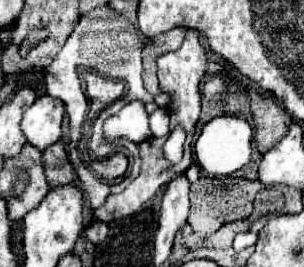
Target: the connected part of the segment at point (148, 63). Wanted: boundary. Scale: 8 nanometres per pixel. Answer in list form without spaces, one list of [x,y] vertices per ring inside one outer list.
[[[173,28],[169,32],[163,32],[155,38],[149,38],[149,44],[143,48],[143,80],[145,80],[145,88],[147,92],[151,92],[153,96],[161,94],[159,90],[159,80],[157,80],[157,66],[155,66],[155,60],[157,56],[161,56],[163,52],[169,52],[169,50],[177,50],[181,48],[183,44],[183,38],[185,38],[185,28]]]

